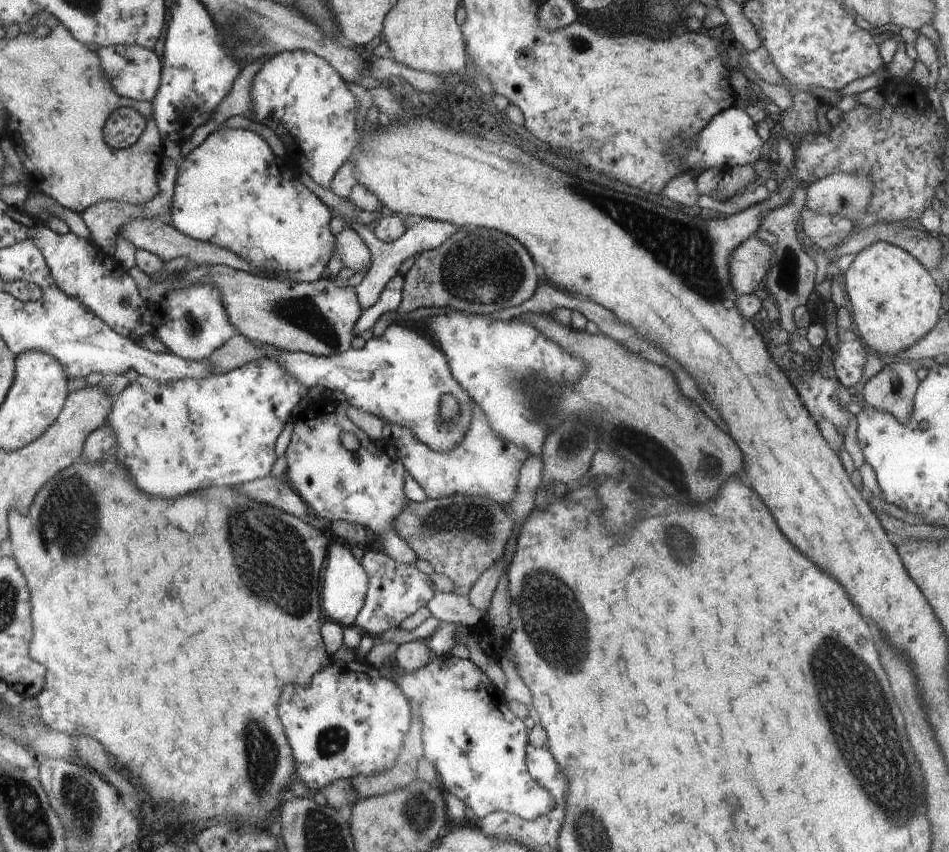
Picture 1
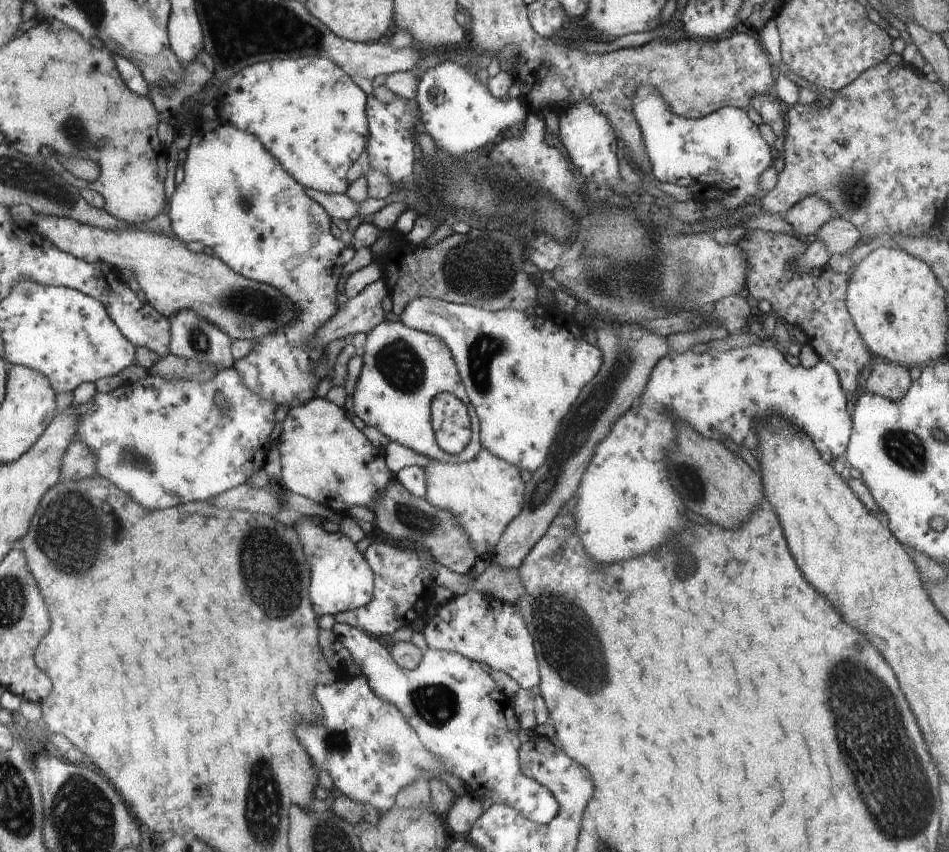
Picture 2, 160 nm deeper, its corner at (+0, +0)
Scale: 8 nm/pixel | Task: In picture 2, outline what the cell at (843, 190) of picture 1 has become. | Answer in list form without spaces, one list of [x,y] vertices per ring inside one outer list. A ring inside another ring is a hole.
[[[816,196],[802,199],[799,203],[796,203],[790,210],[787,210],[787,212],[782,215],[783,219],[790,224],[792,233],[800,237],[807,236],[809,234],[816,235],[819,228],[834,216],[835,214],[831,209],[831,206],[828,206],[827,202],[822,201]]]

